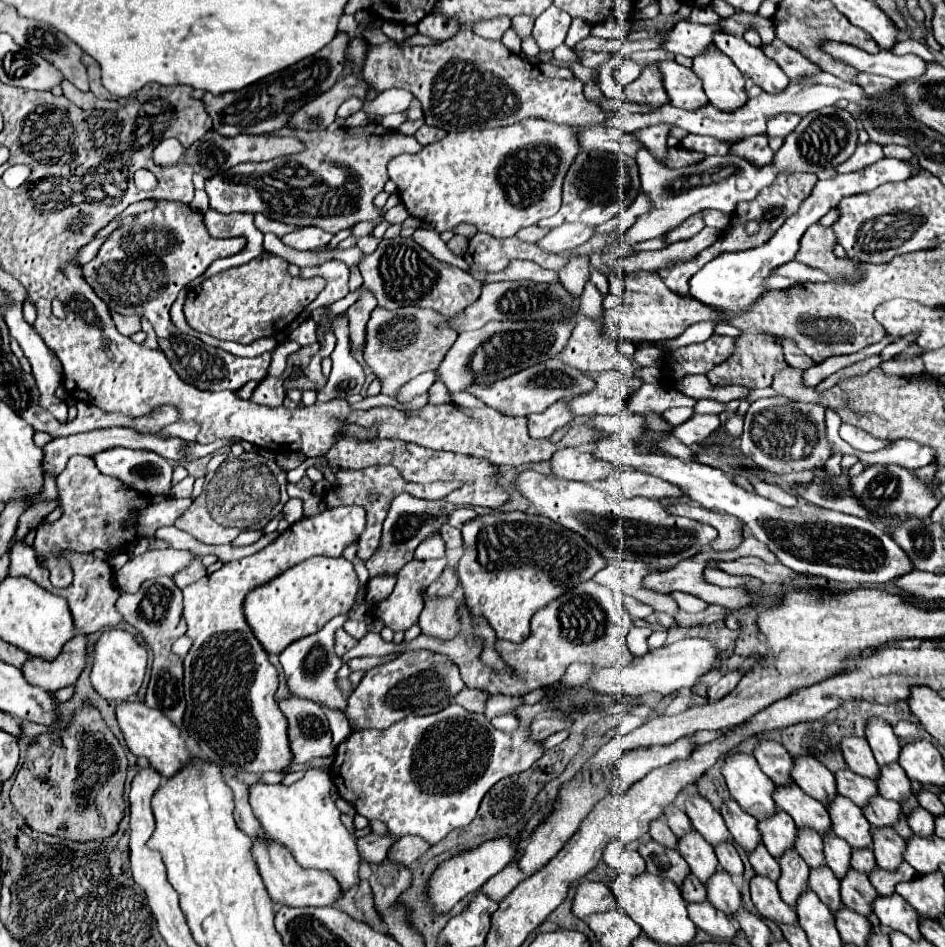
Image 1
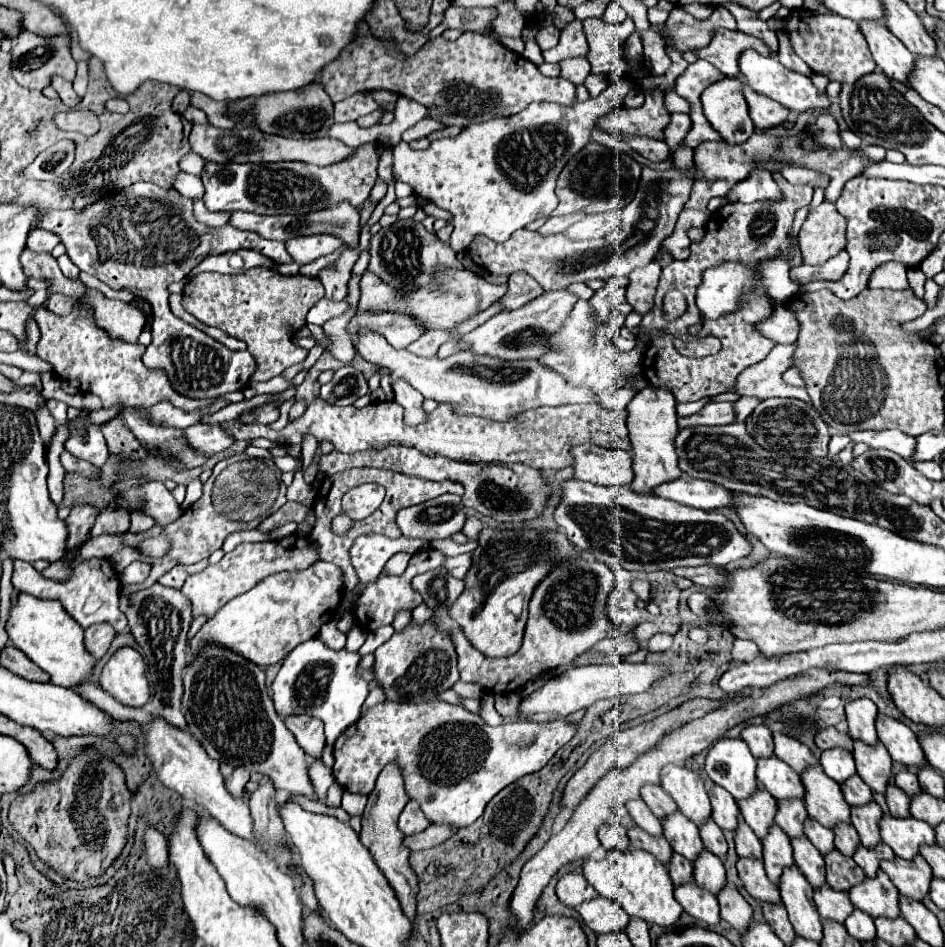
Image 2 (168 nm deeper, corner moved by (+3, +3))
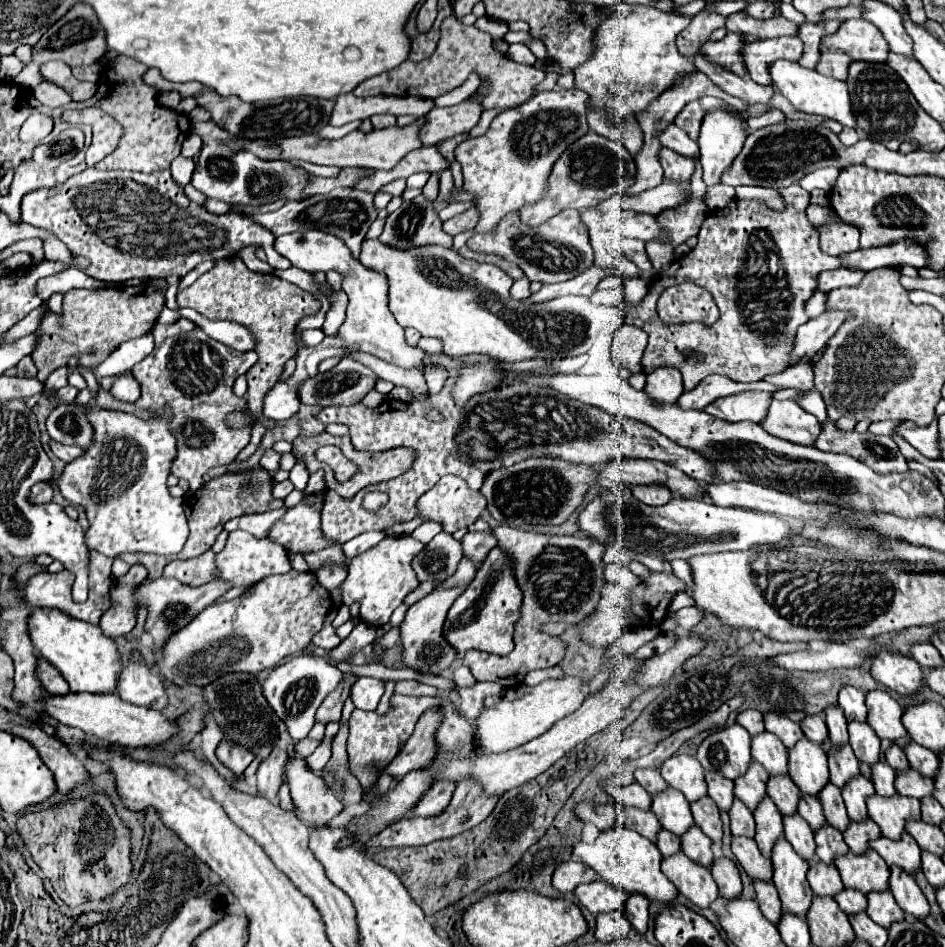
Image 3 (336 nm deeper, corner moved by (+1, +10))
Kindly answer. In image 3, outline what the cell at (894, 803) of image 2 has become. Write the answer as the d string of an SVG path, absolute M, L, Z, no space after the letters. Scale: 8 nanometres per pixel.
M886 762L874 764L874 768L872 768L872 784L876 788L876 794L880 794L880 796L896 796L894 780L896 780L896 772Z

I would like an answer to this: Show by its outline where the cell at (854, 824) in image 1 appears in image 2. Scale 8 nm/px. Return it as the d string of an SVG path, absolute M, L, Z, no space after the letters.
M820 763L800 773L800 781L804 785L806 811L812 819L830 829L838 821L850 821L850 805L846 805L838 783L824 773Z

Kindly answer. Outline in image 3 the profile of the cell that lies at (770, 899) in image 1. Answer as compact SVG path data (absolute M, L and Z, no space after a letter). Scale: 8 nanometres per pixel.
M734 836L732 852L752 880L772 882L772 862L760 854L760 850L756 848L756 842L752 838Z

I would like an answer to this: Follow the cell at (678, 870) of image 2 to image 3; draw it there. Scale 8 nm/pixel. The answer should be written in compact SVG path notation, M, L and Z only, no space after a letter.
M660 830L660 834L658 834L658 850L662 852L662 856L674 856L676 852L680 852L682 848L680 848L680 838L676 836L676 834L672 834L672 832L668 832L668 830Z

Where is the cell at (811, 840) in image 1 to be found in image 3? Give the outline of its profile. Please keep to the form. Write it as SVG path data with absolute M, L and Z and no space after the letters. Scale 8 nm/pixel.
M770 776L768 796L774 800L774 804L776 804L776 808L780 810L782 816L796 814L798 800L800 800L800 790L790 780L790 776Z

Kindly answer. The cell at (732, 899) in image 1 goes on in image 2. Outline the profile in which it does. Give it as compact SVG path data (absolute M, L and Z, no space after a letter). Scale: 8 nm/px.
M702 849L692 865L694 865L692 875L694 875L698 887L708 889L712 893L718 893L722 889L722 885L726 883L726 869L714 853Z

